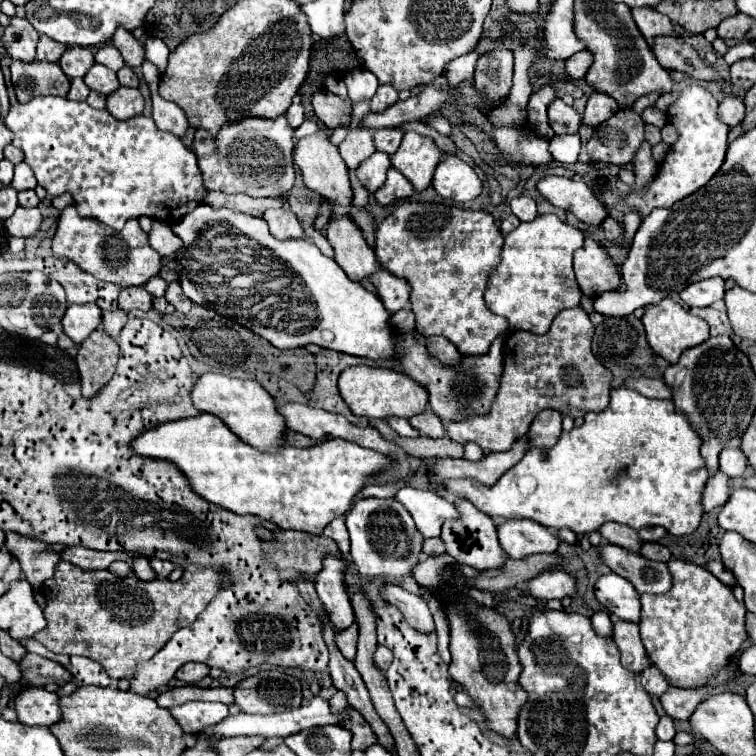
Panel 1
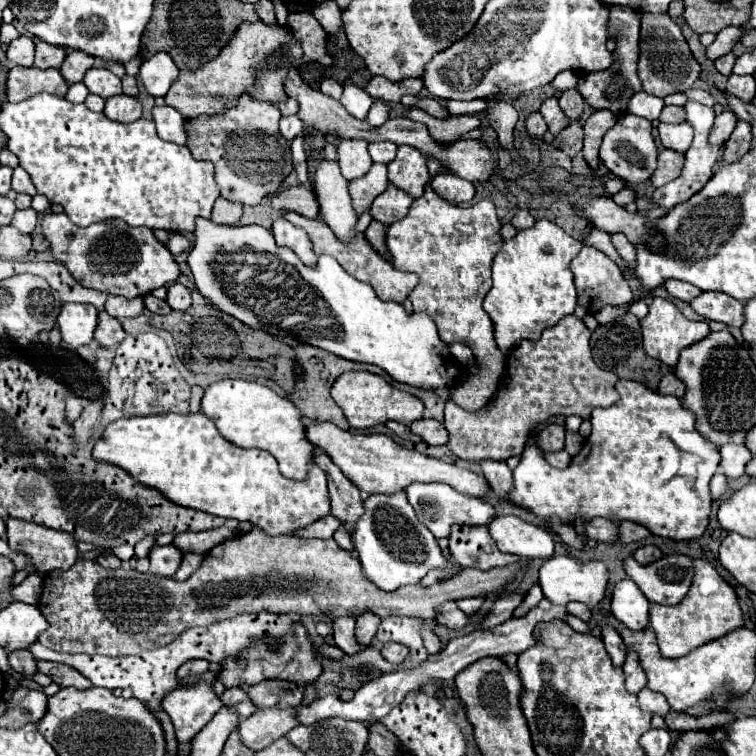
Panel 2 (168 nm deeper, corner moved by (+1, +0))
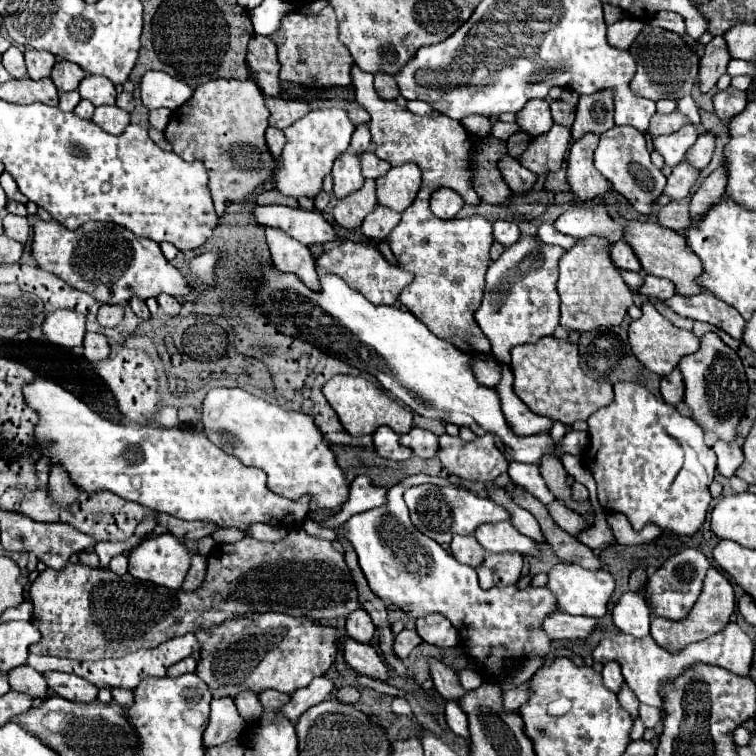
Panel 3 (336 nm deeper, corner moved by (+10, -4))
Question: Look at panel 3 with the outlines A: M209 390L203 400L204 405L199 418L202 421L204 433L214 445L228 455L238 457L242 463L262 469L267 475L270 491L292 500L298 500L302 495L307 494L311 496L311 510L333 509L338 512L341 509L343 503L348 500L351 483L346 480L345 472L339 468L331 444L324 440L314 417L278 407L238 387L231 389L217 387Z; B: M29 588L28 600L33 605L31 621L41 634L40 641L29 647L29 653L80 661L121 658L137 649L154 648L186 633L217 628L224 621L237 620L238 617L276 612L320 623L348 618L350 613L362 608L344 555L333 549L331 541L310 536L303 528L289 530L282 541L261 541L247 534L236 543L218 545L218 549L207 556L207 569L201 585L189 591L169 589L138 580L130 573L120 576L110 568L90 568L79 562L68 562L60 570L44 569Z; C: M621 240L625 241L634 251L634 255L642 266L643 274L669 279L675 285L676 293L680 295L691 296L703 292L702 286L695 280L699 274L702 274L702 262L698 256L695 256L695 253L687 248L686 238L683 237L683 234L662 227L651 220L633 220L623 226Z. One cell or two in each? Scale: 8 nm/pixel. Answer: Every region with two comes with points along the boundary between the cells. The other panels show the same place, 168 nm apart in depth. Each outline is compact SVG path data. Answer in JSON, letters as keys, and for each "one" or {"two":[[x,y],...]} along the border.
{"A":"one","B":"one","C":"one"}

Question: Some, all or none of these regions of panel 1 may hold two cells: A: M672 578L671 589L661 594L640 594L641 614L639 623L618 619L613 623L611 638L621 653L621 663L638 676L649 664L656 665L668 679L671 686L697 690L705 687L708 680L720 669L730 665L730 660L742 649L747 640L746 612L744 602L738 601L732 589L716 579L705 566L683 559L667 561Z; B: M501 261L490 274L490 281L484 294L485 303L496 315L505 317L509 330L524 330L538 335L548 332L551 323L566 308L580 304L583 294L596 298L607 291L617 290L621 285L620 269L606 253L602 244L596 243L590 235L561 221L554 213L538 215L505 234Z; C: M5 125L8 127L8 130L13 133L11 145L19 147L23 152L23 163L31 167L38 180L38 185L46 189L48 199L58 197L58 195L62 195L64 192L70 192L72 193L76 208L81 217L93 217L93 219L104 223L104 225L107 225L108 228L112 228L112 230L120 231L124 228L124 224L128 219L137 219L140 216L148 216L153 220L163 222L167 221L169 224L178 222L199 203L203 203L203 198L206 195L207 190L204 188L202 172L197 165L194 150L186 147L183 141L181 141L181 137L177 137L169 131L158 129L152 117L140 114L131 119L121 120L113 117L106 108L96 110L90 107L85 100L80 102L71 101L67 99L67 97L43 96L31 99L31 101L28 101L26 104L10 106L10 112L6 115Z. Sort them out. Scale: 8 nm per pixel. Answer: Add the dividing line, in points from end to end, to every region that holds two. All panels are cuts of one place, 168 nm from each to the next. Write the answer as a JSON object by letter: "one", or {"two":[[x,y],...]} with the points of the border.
{"A":{"two":[[639,623],[639,637],[651,663]]},"B":{"two":[[584,233],[582,244],[572,254],[575,281],[583,293]]},"C":"one"}

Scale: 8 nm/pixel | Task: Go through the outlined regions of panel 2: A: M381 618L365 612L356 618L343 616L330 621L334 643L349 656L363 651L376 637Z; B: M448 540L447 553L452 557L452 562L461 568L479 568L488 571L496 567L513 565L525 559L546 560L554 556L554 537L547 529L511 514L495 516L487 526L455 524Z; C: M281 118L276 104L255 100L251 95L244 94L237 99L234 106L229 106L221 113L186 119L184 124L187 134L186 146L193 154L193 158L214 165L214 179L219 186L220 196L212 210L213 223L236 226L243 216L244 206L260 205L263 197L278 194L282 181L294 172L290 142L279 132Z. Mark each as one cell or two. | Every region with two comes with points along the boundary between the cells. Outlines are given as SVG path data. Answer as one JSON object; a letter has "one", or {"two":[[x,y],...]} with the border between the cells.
{"A":{"two":[[356,618],[354,636],[357,641],[365,646]]},"B":{"two":[[487,526],[490,537],[502,552],[512,553],[523,560]]},"C":{"two":[[219,196],[229,201],[239,202],[243,206]]}}

